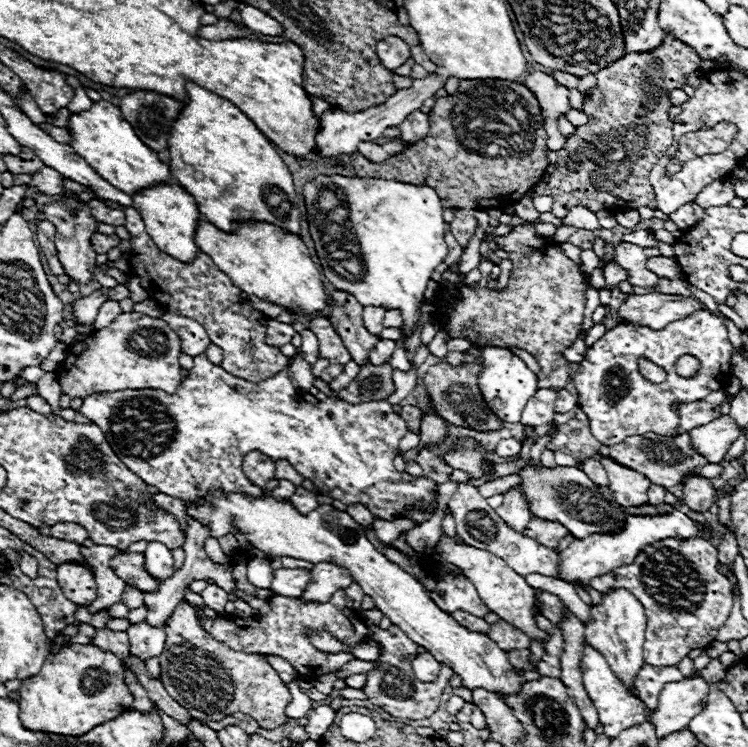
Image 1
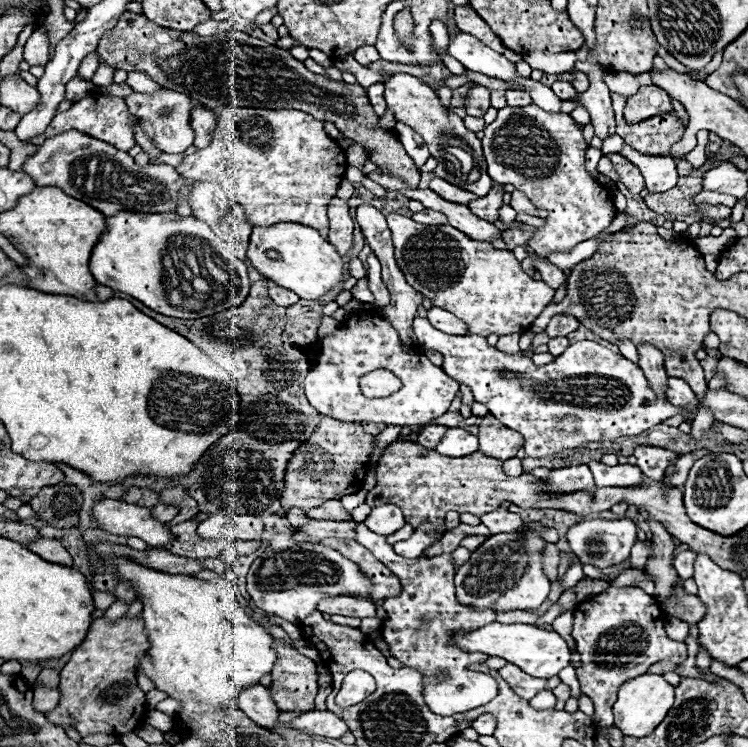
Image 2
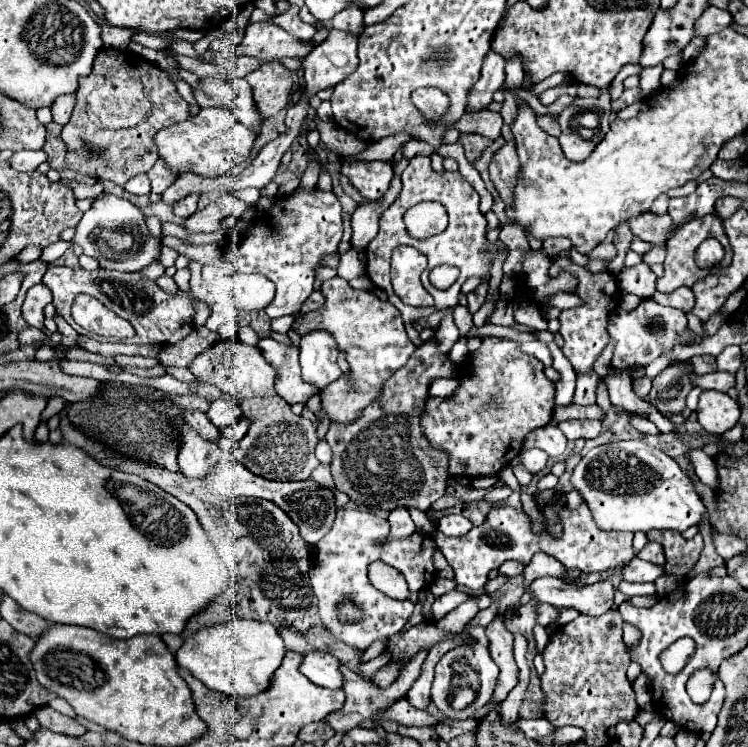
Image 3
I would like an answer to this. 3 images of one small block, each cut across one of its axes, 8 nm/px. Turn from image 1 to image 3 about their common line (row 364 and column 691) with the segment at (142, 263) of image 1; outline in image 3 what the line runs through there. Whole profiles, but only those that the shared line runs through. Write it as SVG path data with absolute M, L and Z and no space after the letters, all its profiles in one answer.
M704 216L704 218L698 218L698 220L690 220L688 224L684 224L682 228L678 228L678 232L666 242L666 260L664 260L664 276L656 280L656 290L658 292L664 292L664 294L670 294L674 292L676 288L680 286L692 286L694 280L700 280L704 276L704 270L698 268L696 260L694 260L694 254L696 254L696 248L706 240L706 238L716 238L722 246L724 246L724 258L716 264L716 270L718 268L726 268L726 264L730 264L730 244L726 240L726 232L722 228L722 220L716 218L716 216Z

